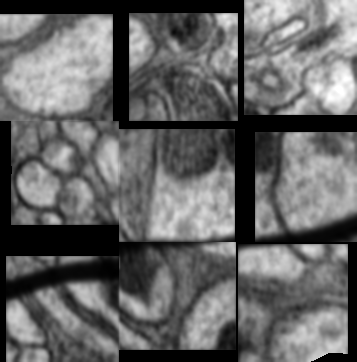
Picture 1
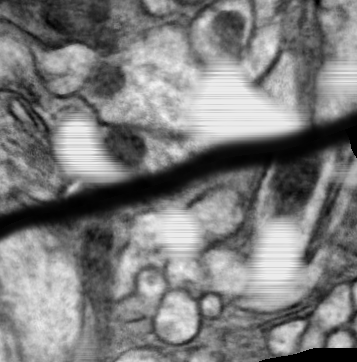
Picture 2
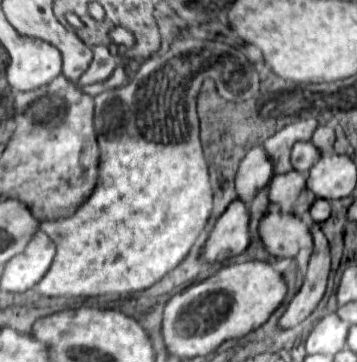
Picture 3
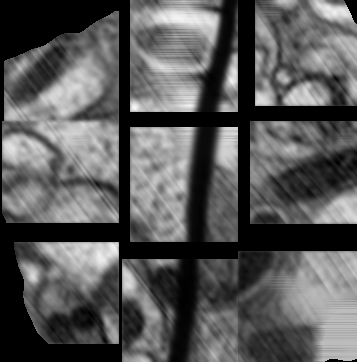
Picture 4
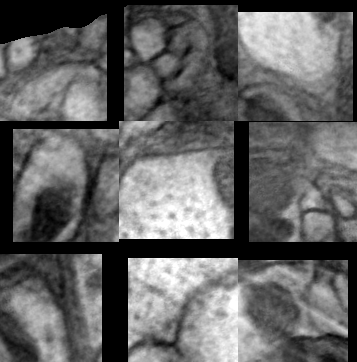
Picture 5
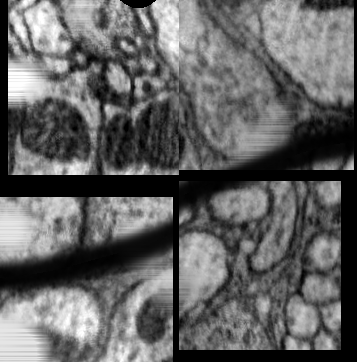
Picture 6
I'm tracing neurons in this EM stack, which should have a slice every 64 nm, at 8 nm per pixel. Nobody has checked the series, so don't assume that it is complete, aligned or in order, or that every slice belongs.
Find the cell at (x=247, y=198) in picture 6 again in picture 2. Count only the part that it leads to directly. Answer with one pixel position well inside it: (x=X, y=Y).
(x=229, y=272)

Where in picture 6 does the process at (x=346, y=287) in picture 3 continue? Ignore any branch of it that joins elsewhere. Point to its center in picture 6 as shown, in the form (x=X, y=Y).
(x=325, y=249)

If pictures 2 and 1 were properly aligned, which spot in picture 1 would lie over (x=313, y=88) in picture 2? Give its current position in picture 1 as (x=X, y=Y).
(x=272, y=293)

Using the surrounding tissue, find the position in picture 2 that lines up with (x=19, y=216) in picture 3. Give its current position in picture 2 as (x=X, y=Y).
(x=211, y=43)

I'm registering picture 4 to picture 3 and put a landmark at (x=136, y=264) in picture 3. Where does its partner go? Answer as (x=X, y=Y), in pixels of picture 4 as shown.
(x=143, y=134)

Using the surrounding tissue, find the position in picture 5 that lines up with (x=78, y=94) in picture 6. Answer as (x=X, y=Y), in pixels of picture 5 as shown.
(x=296, y=282)

